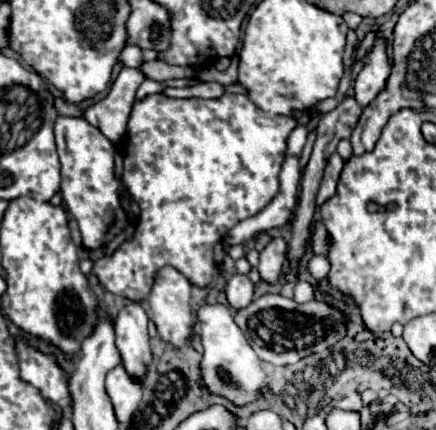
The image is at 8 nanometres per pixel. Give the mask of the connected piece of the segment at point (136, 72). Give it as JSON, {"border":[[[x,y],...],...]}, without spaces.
{"border":[[[123,67],[117,79],[111,83],[109,93],[85,111],[85,119],[93,127],[101,129],[111,143],[119,143],[125,137],[125,125],[135,101],[135,91],[143,81],[145,75],[139,67]]]}

